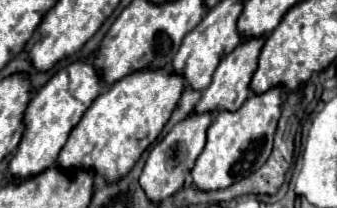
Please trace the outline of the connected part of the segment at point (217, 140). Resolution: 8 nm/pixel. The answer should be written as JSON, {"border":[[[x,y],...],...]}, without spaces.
{"border":[[[273,87],[261,95],[251,93],[247,97],[247,101],[241,105],[241,109],[237,109],[233,113],[229,113],[229,111],[217,113],[213,123],[207,129],[205,149],[203,149],[201,157],[197,157],[197,161],[191,169],[193,185],[201,191],[225,189],[225,187],[249,177],[249,173],[257,171],[267,161],[267,157],[273,149],[273,135],[275,135],[277,121],[281,115],[279,105],[281,105],[281,89]]]}

